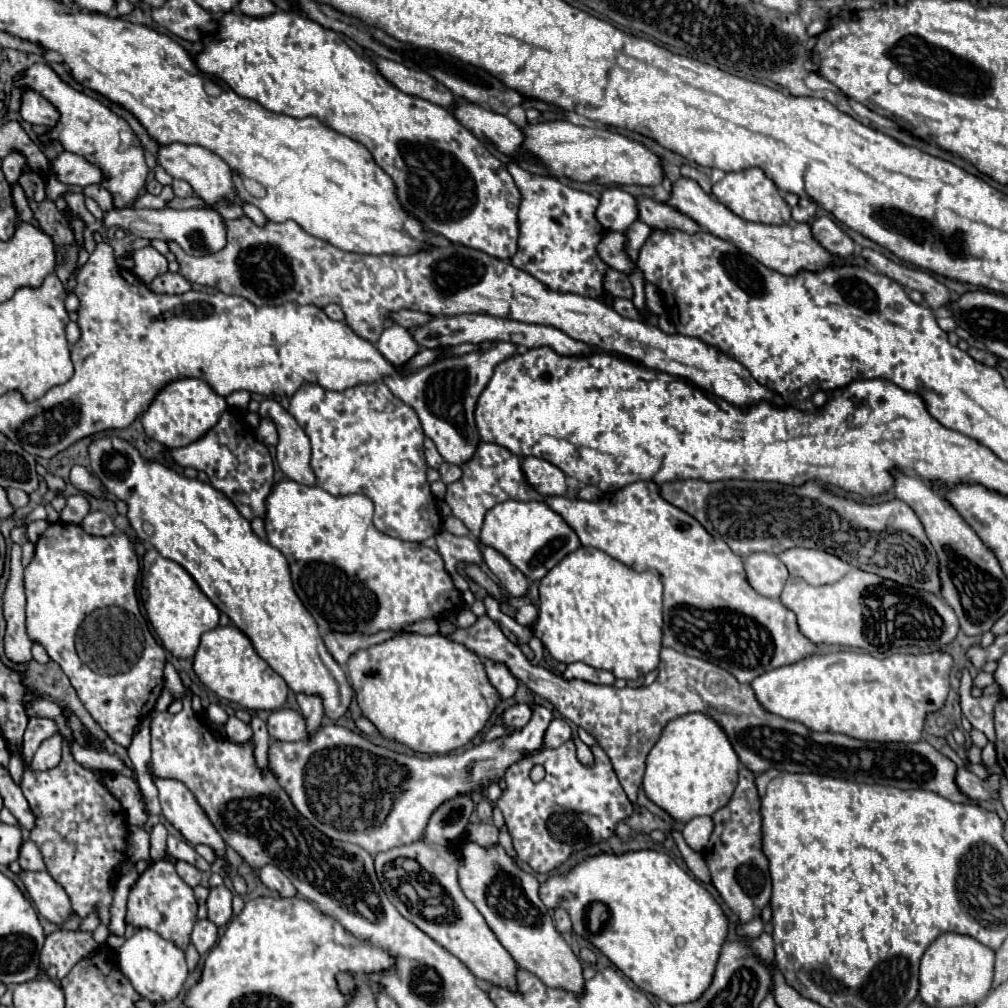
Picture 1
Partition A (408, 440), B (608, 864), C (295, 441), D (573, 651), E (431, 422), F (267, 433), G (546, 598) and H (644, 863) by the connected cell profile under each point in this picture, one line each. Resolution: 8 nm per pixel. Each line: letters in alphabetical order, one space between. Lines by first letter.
A
B H
C
D G
E
F

